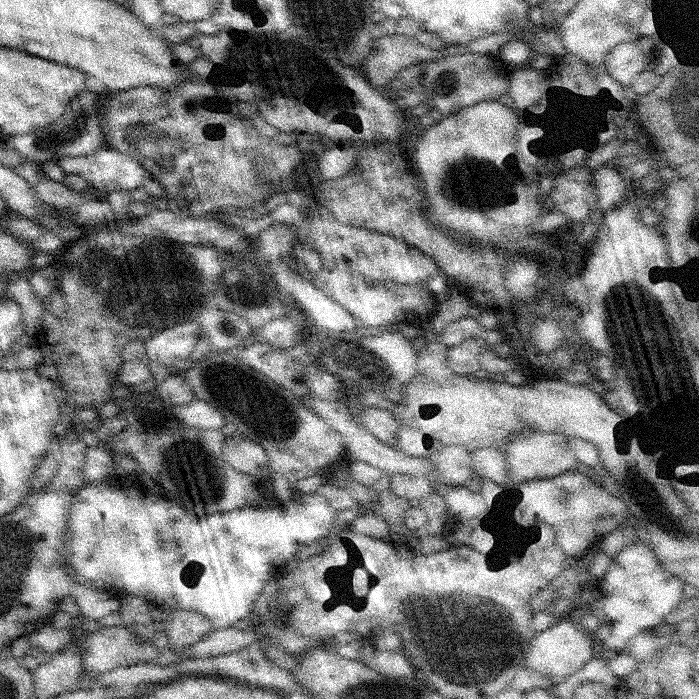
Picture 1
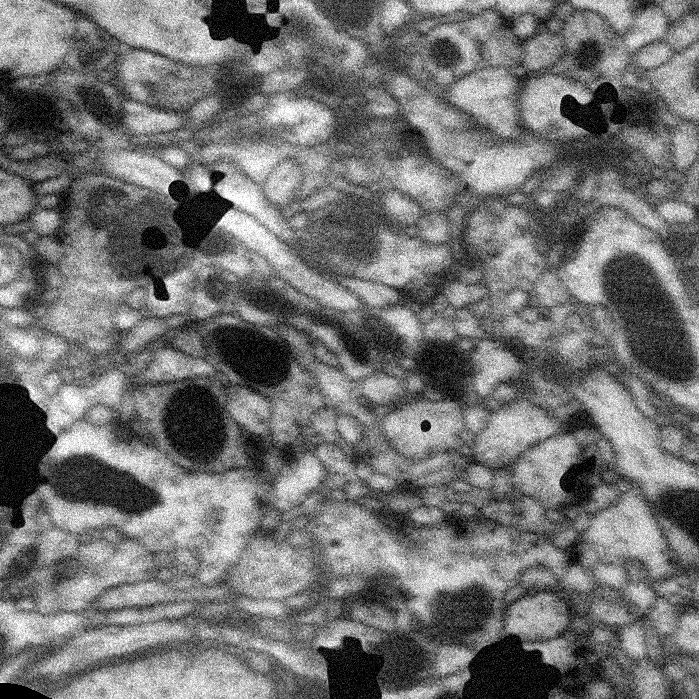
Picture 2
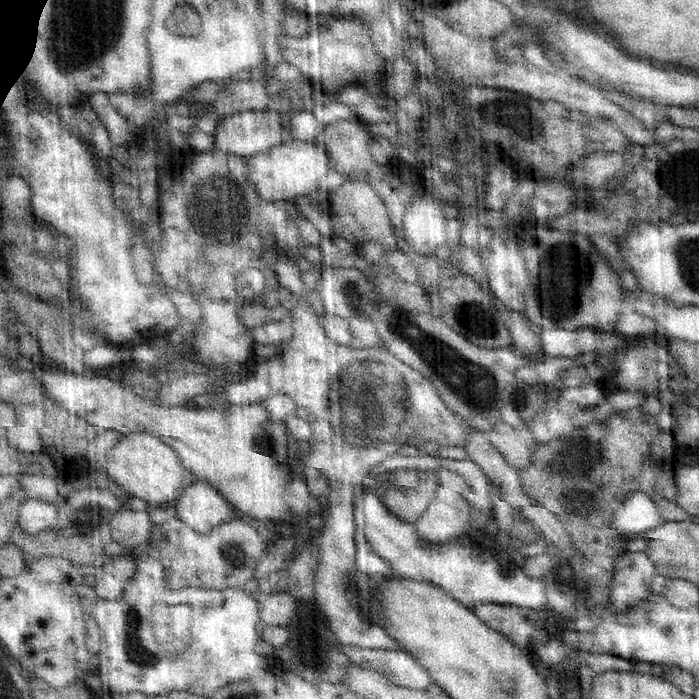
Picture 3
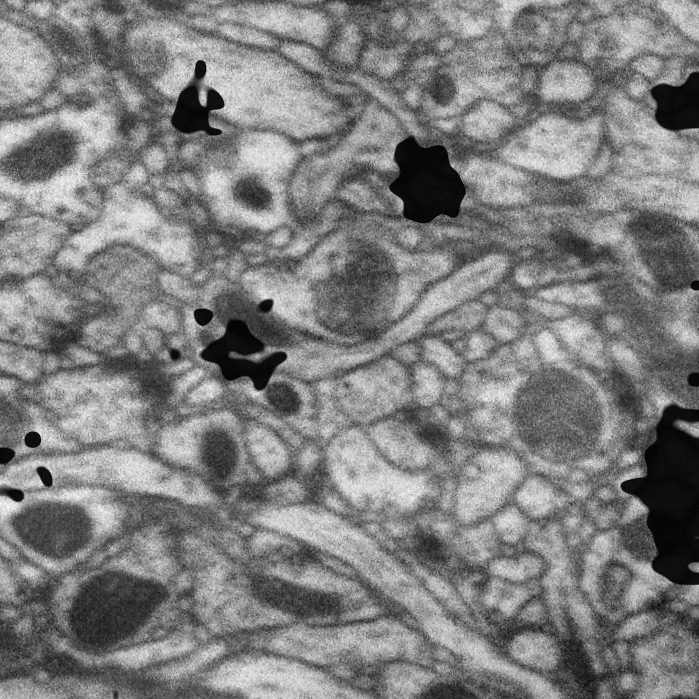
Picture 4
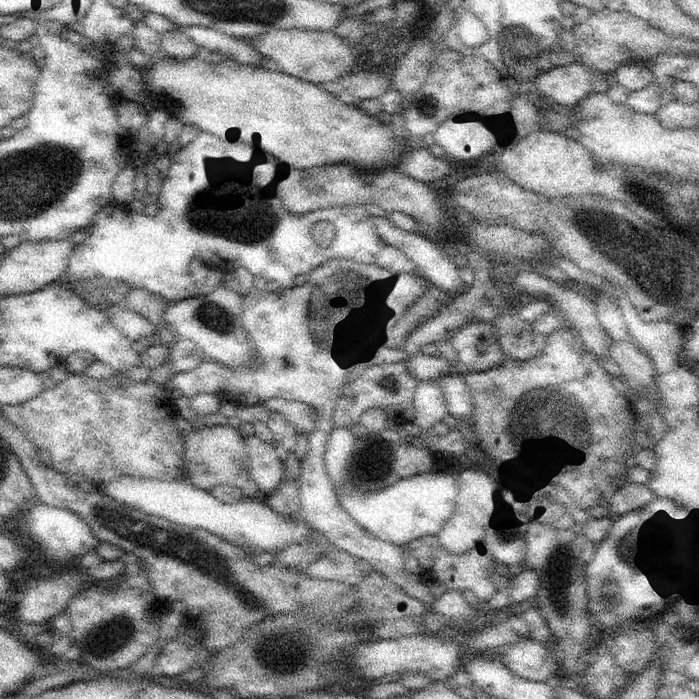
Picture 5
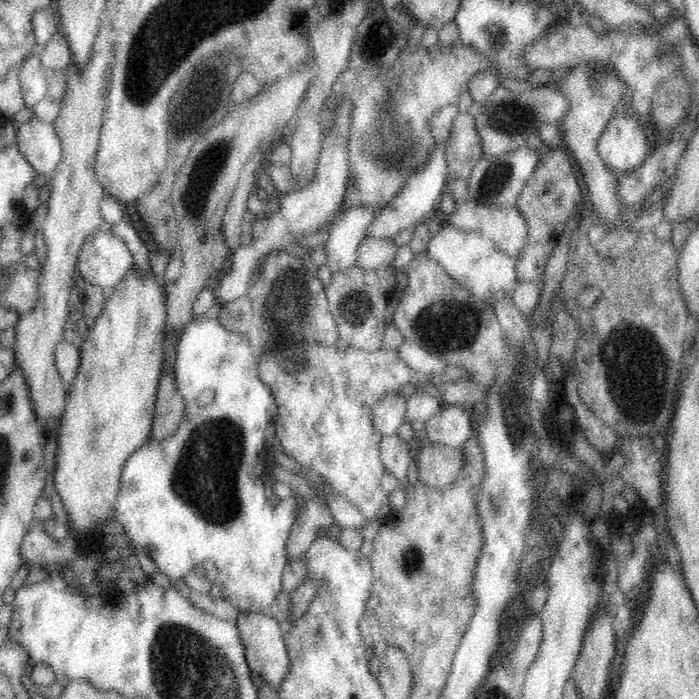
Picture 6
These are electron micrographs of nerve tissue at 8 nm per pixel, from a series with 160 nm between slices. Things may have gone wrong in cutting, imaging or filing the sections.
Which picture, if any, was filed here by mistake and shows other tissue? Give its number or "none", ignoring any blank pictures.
none

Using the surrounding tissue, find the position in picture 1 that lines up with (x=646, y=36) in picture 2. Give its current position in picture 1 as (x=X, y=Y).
(x=641, y=67)

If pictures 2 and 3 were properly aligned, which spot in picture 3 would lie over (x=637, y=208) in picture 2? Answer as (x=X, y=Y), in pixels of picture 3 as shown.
(x=83, y=348)

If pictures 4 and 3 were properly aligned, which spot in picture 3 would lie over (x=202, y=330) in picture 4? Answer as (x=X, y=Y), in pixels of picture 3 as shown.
(x=523, y=409)

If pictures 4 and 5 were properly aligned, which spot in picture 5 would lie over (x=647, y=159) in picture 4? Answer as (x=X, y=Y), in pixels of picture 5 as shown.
(x=635, y=170)

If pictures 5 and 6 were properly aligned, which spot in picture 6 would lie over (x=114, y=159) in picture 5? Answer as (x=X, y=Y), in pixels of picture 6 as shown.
(x=164, y=596)

